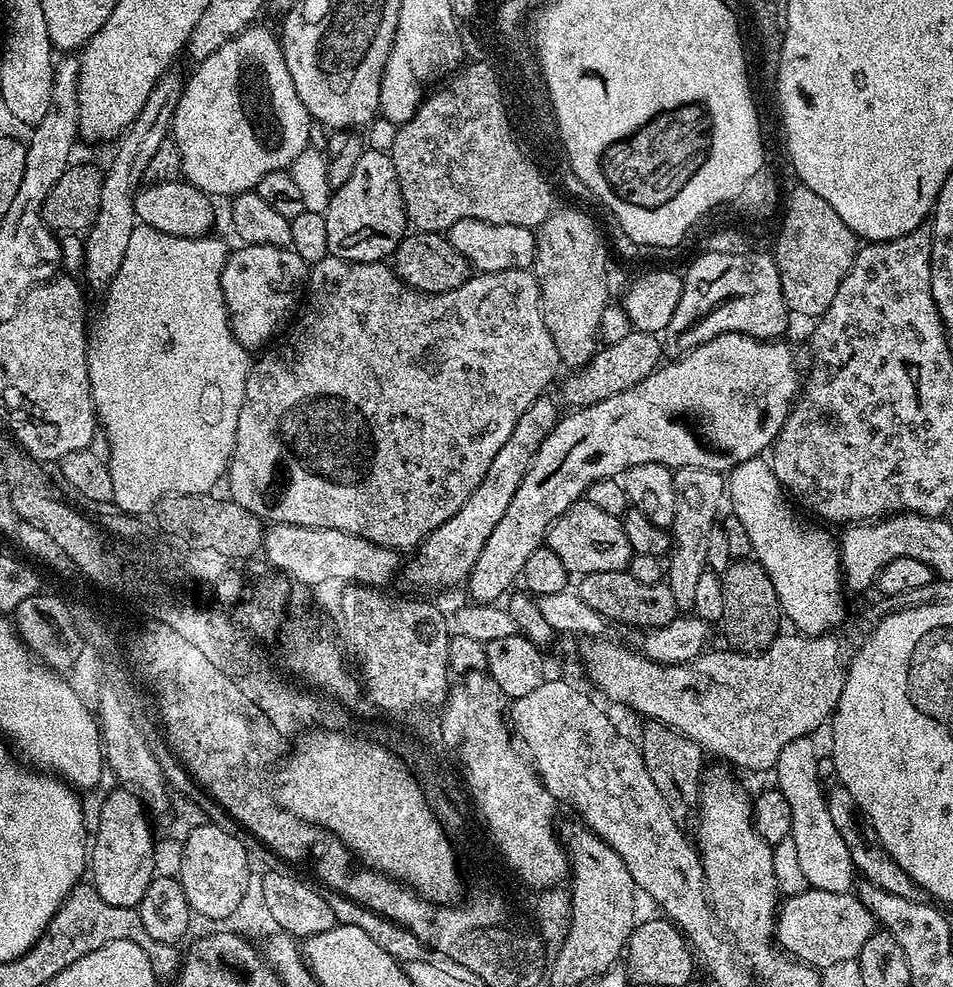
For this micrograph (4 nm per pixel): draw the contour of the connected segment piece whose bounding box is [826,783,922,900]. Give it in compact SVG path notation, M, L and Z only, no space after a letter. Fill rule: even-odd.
M843 783L836 784L833 788L827 789L826 795L830 819L834 822L838 834L842 834L842 842L846 842L846 850L850 850L850 858L854 862L857 873L861 877L864 876L863 879L867 883L878 886L890 894L898 894L898 898L921 899L922 890L916 885L914 878L910 878L910 874L906 874L906 870L902 870L898 866L898 862L894 862L894 858L890 858L890 854L882 846L878 834L872 825L866 822L860 808L854 802L847 786Z

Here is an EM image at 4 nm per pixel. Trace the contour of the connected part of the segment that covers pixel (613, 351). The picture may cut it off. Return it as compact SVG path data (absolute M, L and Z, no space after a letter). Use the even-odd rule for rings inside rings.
M633 330L626 334L626 338L618 338L618 342L605 343L588 363L567 373L568 377L564 380L564 400L572 410L602 402L602 398L611 398L613 394L622 394L622 390L630 390L630 386L638 386L642 378L656 371L661 364L661 337Z

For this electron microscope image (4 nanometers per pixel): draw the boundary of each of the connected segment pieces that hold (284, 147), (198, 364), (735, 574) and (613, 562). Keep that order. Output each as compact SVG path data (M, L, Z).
M249 26L244 31L239 32L230 42L226 42L222 46L218 46L218 50L214 50L214 54L210 54L210 58L199 61L195 65L196 68L192 72L192 77L187 77L184 93L176 107L176 113L172 119L170 129L171 139L176 141L178 146L178 154L180 155L180 170L183 179L192 184L198 190L208 193L213 198L225 196L231 198L237 196L240 192L250 192L255 189L258 181L266 178L266 174L270 174L270 170L288 170L291 169L294 158L298 158L298 154L302 154L302 150L309 147L312 136L312 128L314 129L314 121L310 113L306 110L306 106L302 106L302 98L298 98L298 90L294 90L294 78L290 78L290 70L286 70L286 58L284 57L284 47L280 45L277 33L271 32L268 28L256 28L257 26Z
M138 226L130 234L130 242L126 246L126 258L122 258L122 264L119 270L112 275L110 283L107 285L108 297L104 300L104 313L100 316L100 324L91 325L90 335L88 339L88 377L90 378L90 390L92 391L92 404L96 407L96 419L102 425L102 432L108 435L108 452L106 451L106 459L108 462L108 469L110 470L110 478L114 482L114 494L111 502L114 503L121 512L135 513L138 508L148 508L148 510L155 509L157 502L164 496L172 495L202 495L204 493L211 493L215 484L221 483L222 477L227 473L228 463L232 461L232 451L234 450L234 438L238 430L238 410L242 410L242 398L246 394L246 378L248 377L248 370L250 367L249 349L240 345L234 338L232 328L228 325L228 311L226 310L226 302L222 294L222 266L226 262L228 253L230 251L229 245L224 245L222 241L215 240L215 235L209 234L206 236L171 236L170 234L162 234L158 230L149 228L147 226Z
M755 558L733 560L720 576L722 582L722 627L728 639L727 647L737 652L764 652L781 635L780 599L774 594L770 574Z
M587 498L575 500L570 506L570 510L566 510L566 514L562 514L554 521L546 537L546 547L554 550L554 554L558 554L562 566L566 566L566 570L576 578L599 572L625 571L634 555L630 546L630 538L626 538L623 519L605 514L603 510L598 510L598 506L594 506Z

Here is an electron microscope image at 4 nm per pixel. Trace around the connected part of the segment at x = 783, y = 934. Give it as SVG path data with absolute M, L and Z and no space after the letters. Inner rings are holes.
M808 888L807 891L789 895L781 903L774 940L787 955L823 970L847 959L857 959L862 946L866 946L866 938L876 931L878 923L859 895L848 890Z

